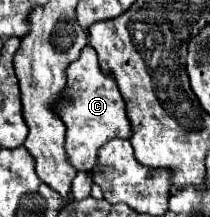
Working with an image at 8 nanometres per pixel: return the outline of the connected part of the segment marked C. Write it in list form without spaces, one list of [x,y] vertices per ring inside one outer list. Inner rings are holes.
[[[89,45],[83,49],[81,57],[77,61],[71,61],[67,67],[67,85],[63,91],[63,97],[53,107],[55,115],[65,123],[67,127],[67,139],[65,149],[69,155],[71,165],[77,171],[89,173],[95,167],[97,151],[103,147],[109,139],[131,137],[131,123],[125,117],[125,101],[111,77],[103,75],[97,63],[97,53]]]

